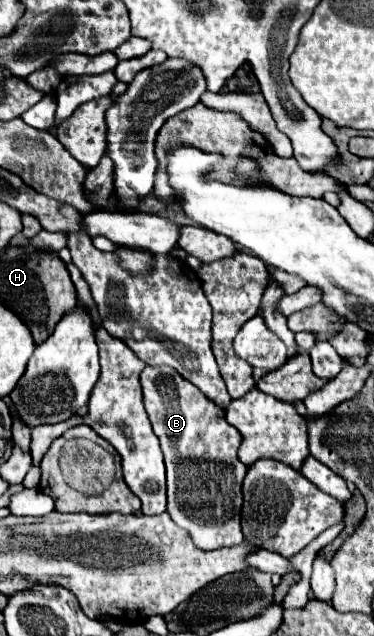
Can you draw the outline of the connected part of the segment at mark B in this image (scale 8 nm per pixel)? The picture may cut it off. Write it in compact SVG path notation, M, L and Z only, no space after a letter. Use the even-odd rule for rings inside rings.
M146 367L140 375L144 407L164 453L168 475L168 513L204 549L220 549L244 541L240 531L242 479L246 465L238 459L242 435L226 423L224 409L214 405L196 385L170 367ZM188 493L194 497L194 517L188 517Z

